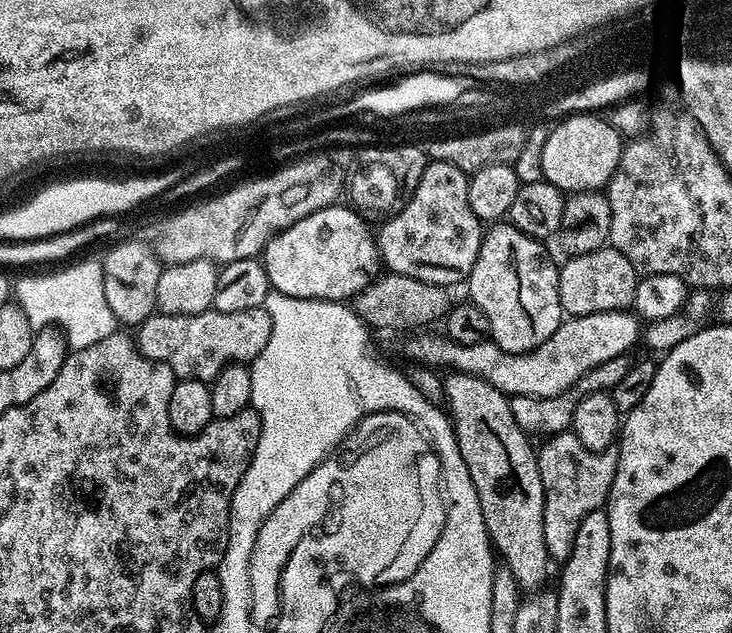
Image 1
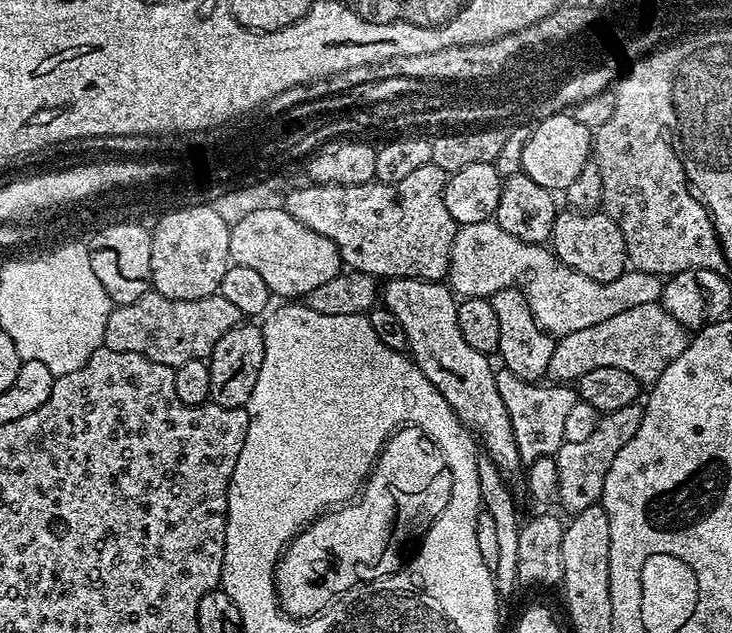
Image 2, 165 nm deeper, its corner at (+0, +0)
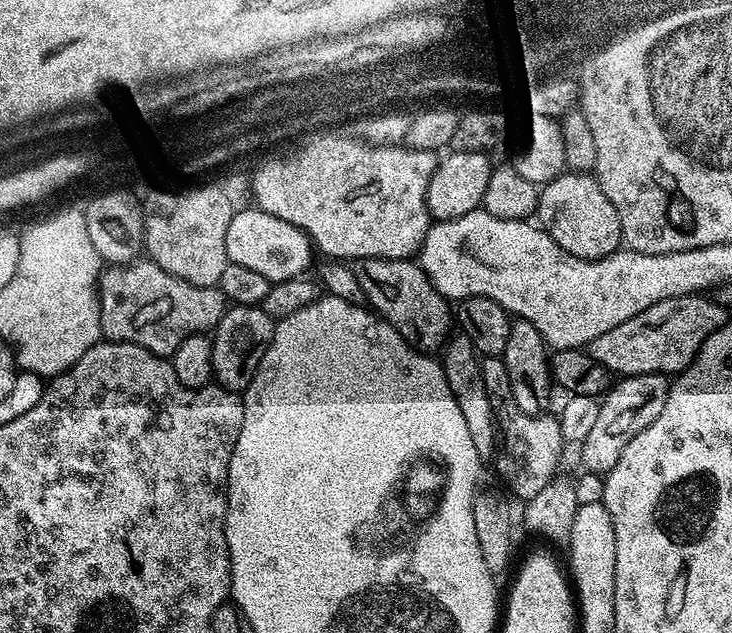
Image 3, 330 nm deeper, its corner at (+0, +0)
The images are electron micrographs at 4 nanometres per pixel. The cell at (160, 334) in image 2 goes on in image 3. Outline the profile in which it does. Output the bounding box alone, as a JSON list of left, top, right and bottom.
[98,258,226,358]

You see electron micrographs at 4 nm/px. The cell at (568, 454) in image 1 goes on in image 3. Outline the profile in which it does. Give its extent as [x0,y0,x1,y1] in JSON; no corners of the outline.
[579,372,669,474]

